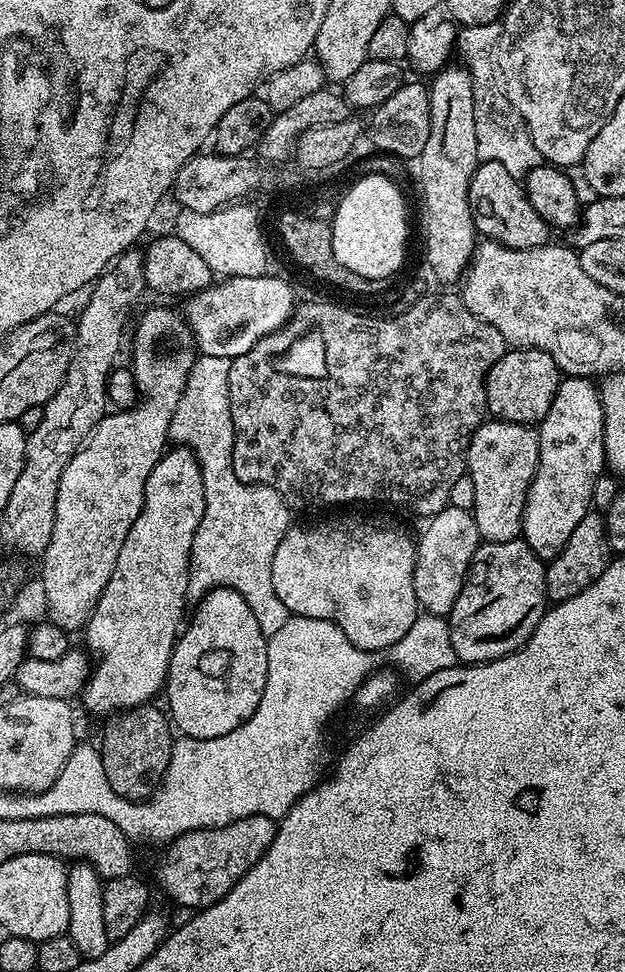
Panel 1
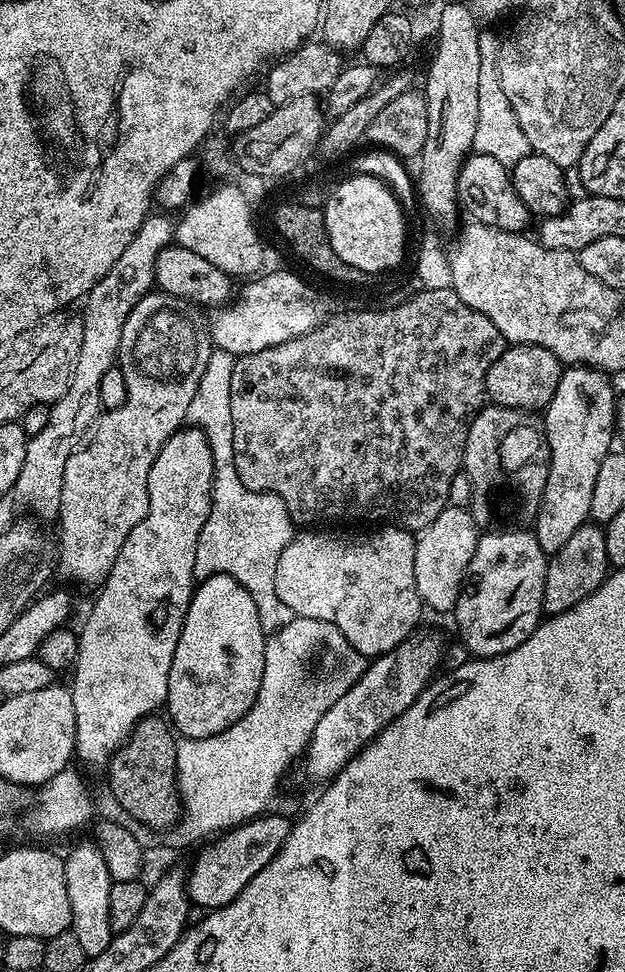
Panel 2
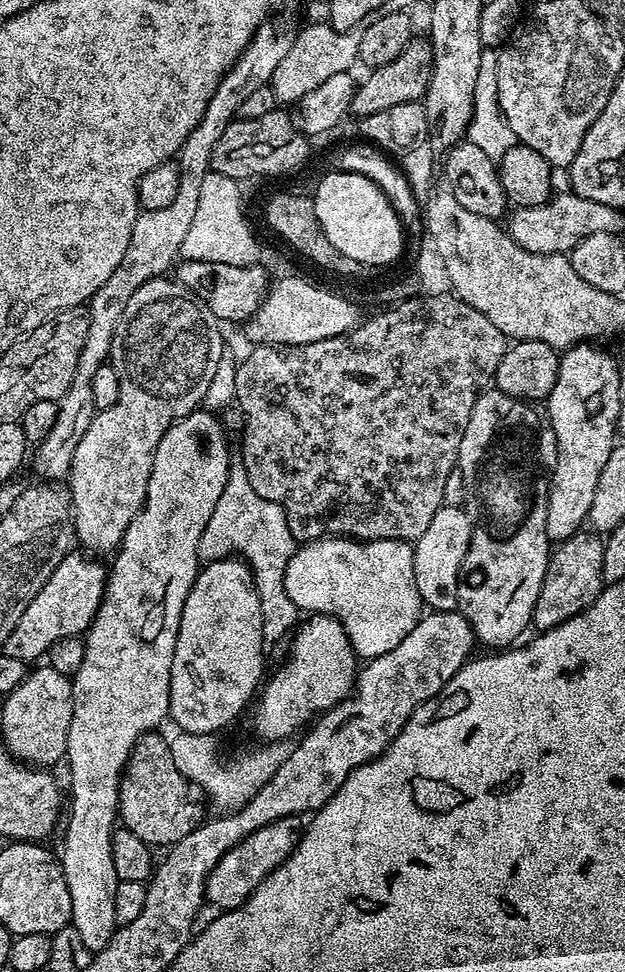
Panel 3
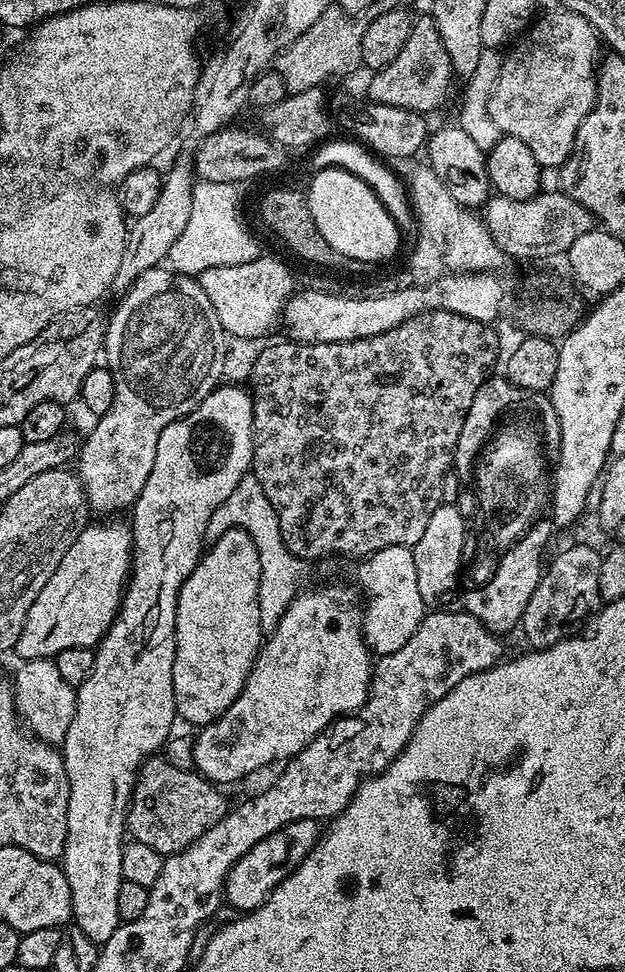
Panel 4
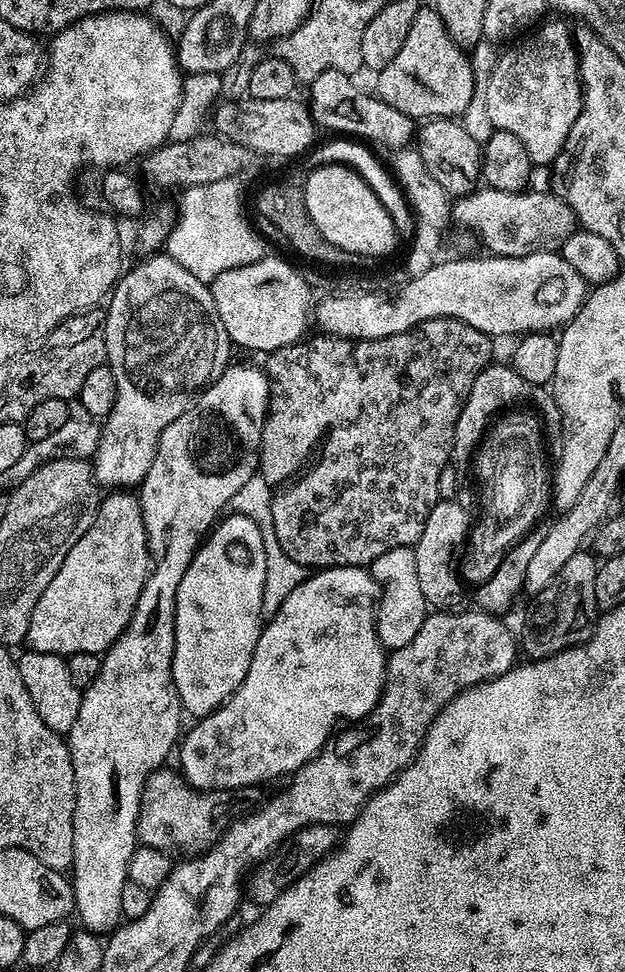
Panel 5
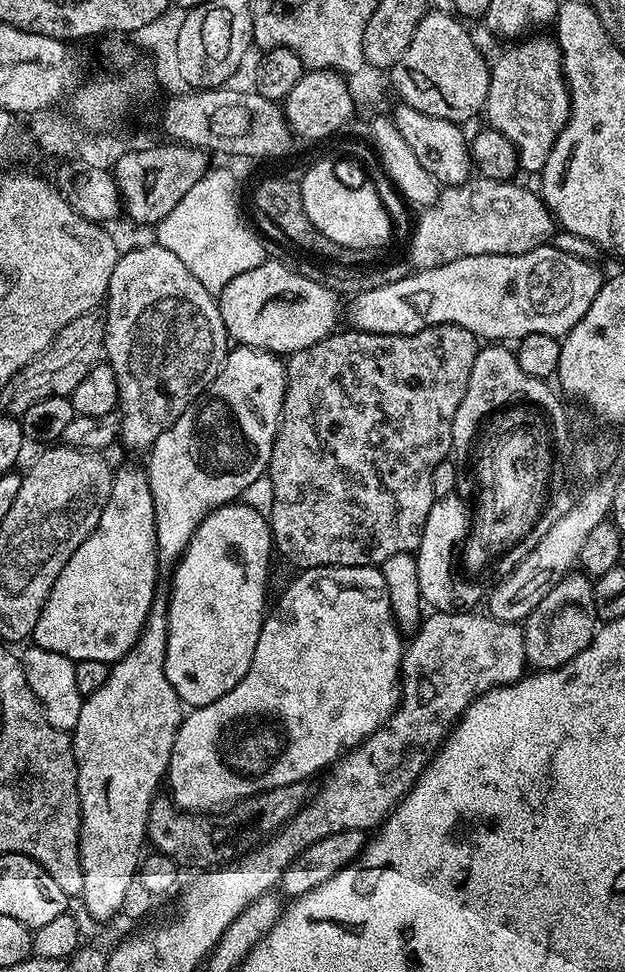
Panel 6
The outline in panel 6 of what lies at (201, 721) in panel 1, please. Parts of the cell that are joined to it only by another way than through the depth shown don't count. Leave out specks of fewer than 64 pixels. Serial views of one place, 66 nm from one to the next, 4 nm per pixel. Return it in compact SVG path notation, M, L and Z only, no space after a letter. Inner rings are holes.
M242 502L223 504L192 535L188 551L175 565L180 580L170 580L172 596L168 600L168 657L164 669L181 705L193 709L218 702L250 670L266 615L263 568L268 548L270 552L272 547L265 513ZM228 595L232 595L229 605L224 604Z

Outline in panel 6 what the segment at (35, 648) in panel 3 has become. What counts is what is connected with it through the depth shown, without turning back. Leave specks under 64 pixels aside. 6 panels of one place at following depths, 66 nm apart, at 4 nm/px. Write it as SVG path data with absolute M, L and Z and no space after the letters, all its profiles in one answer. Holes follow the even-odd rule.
M124 464L121 468L117 467L113 471L110 498L106 498L106 506L102 510L102 518L98 518L98 526L94 526L94 530L84 539L82 546L78 546L78 550L74 550L74 554L70 554L70 562L66 562L66 566L62 566L62 574L58 574L58 578L50 590L50 598L46 598L46 606L42 606L38 626L34 626L30 637L31 643L42 650L54 650L54 654L62 654L73 662L89 660L90 662L106 662L109 666L115 664L117 660L121 660L135 646L140 637L140 631L144 629L144 623L150 614L150 606L158 594L156 592L156 568L158 569L156 523L154 522L154 500L150 494L148 473L141 465L139 468L136 464Z

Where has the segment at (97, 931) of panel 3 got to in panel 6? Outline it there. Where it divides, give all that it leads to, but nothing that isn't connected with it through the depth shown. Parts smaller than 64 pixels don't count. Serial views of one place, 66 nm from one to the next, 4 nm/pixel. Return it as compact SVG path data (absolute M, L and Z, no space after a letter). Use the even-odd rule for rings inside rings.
M233 347L225 356L214 382L208 384L168 429L158 434L147 457L146 471L154 500L156 559L161 565L175 565L188 551L192 535L201 522L223 504L239 501L246 486L267 473L276 429L280 427L280 412L284 409L285 388L286 364L277 353L263 352L261 348ZM156 598L150 606L150 614L144 623L144 629L140 631L138 642L131 648L121 660L117 660L108 670L106 682L102 682L99 690L94 690L94 694L84 697L84 705L82 706L82 714L78 714L78 722L76 727L72 729L70 735L72 737L72 753L76 759L76 769L78 770L78 794L80 795L80 861L82 862L82 890L79 899L84 900L84 908L96 920L108 920L111 916L114 918L120 916L120 907L122 906L122 898L124 892L130 886L130 882L137 879L138 869L142 863L142 851L140 847L145 847L146 837L148 834L148 811L152 805L152 801L158 795L158 789L161 787L162 781L168 774L168 763L170 762L170 754L174 746L174 738L180 729L180 721L182 719L182 705L178 694L174 690L174 686L170 686L170 682L166 678L166 658L168 657L168 600L164 598Z

